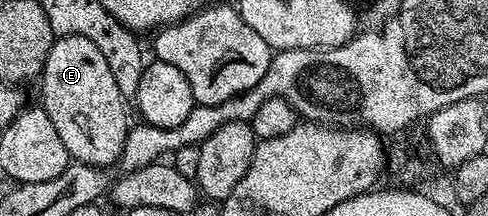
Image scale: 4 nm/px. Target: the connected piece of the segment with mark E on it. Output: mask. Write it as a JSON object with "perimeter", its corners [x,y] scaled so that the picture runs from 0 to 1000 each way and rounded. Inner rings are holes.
{"perimeter":[[[168,167],[117,171],[107,231],[98,231],[82,384],[82,491],[107,546],[107,583],[115,583],[145,745],[215,782],[240,764],[270,556],[258,542],[262,468],[248,444],[227,310],[193,190]]]}

